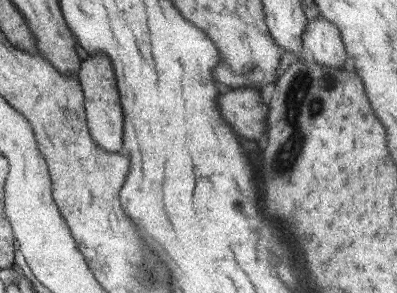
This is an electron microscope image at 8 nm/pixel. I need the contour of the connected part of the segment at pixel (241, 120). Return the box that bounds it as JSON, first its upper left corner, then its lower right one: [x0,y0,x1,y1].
[216,88,268,140]

